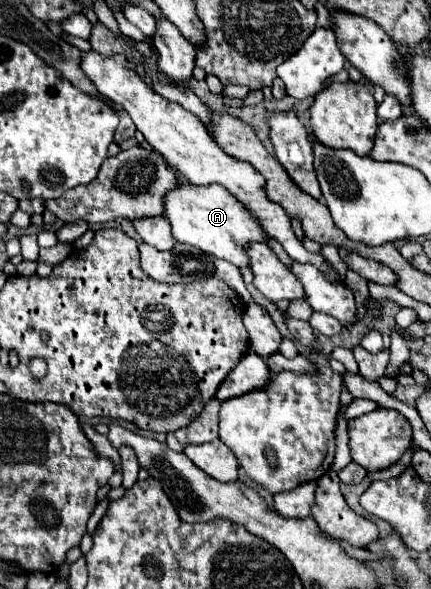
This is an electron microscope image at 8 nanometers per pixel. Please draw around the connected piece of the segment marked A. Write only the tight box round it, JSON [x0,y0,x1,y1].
[163,180,267,266]

